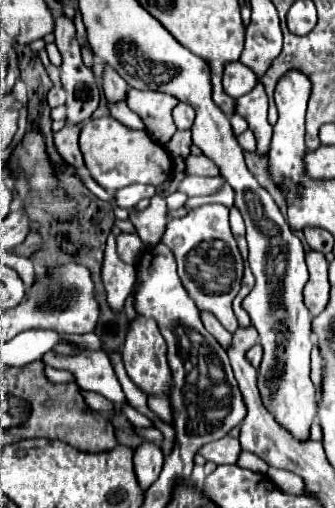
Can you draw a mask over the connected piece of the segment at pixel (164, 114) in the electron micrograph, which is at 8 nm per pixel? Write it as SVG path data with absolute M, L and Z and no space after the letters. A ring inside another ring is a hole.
M129 88L127 92L127 106L135 114L139 114L151 140L155 140L161 146L165 146L177 132L177 126L173 124L173 118L171 118L173 104L177 102L179 102L177 98L157 90Z

